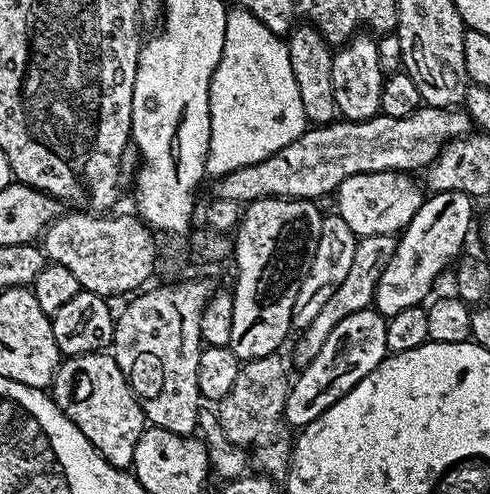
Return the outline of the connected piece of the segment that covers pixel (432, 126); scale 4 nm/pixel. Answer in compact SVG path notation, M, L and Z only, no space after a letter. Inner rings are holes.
M422 107L415 111L415 115L407 115L407 119L391 119L384 115L372 117L370 121L338 119L328 125L306 128L299 139L287 143L287 147L283 147L275 155L216 178L212 182L212 196L218 201L236 201L241 207L264 197L318 199L317 197L323 196L324 193L332 194L339 187L339 183L343 183L343 179L351 179L351 175L424 170L439 156L446 145L459 140L460 137L470 136L473 128L473 120L460 108L430 109Z

